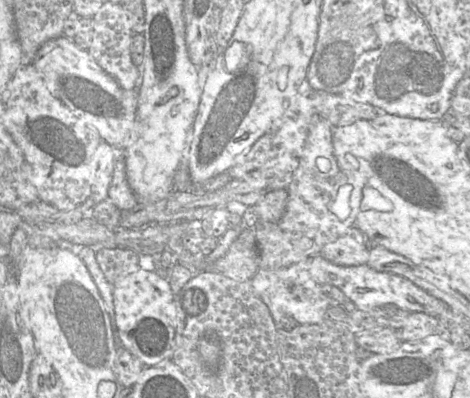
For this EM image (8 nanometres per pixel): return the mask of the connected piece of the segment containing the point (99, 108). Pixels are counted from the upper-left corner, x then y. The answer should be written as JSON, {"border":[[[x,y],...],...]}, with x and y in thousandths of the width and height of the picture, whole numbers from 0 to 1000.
{"border":[[[130,88],[96,106],[68,161],[91,191],[106,231],[198,319],[217,354],[266,374],[289,302],[294,229],[268,229],[189,136]]]}

